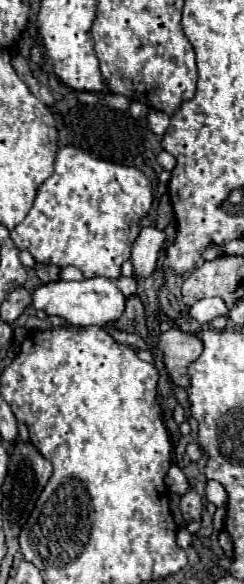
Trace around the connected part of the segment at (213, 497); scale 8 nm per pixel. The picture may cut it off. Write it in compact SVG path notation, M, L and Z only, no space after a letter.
M210 480L210 482L206 484L206 498L208 498L208 502L212 502L214 506L222 508L222 506L226 504L226 490L224 490L224 486L222 486L220 482Z

